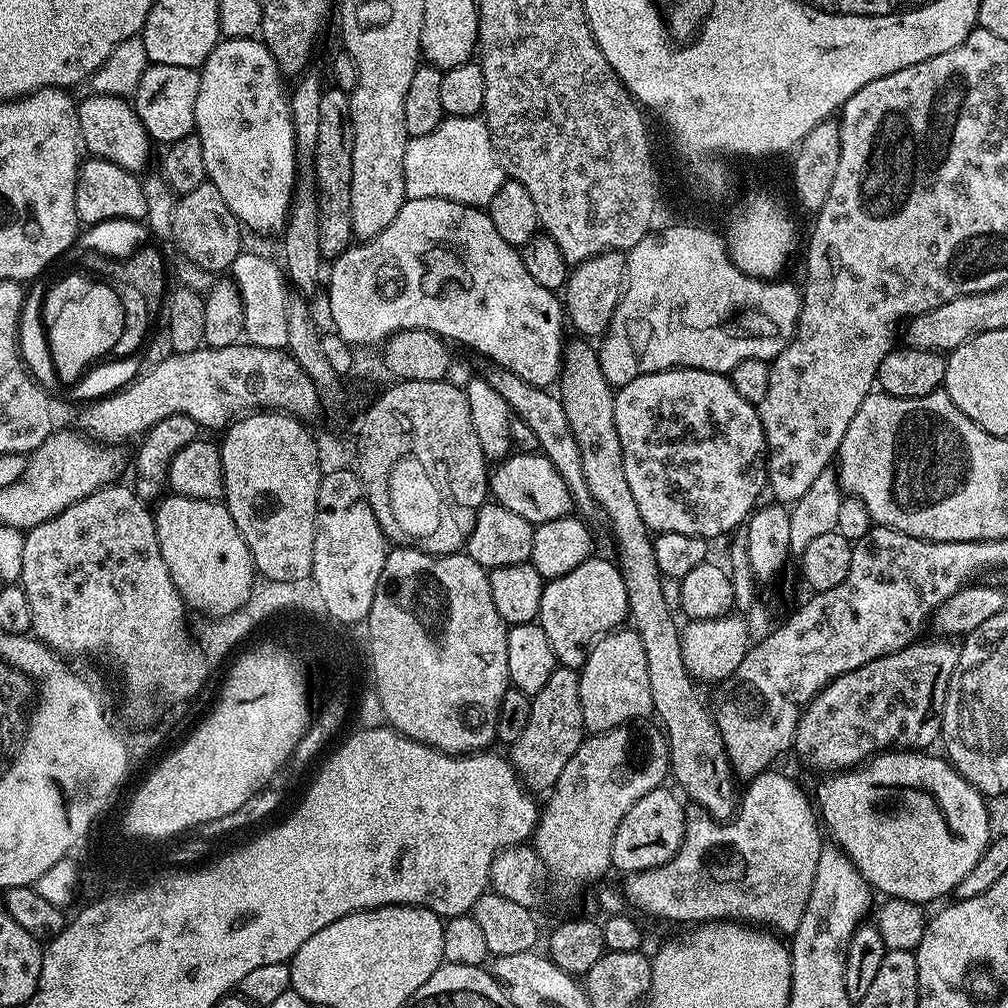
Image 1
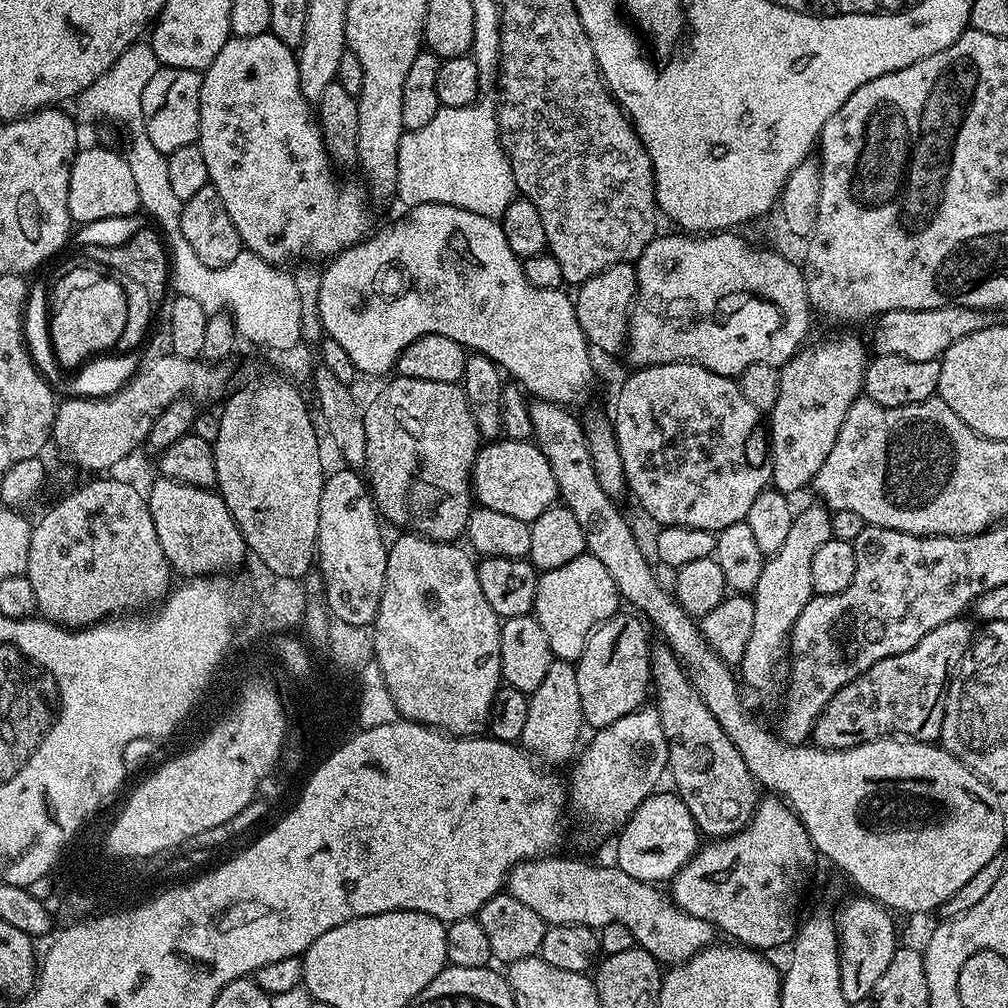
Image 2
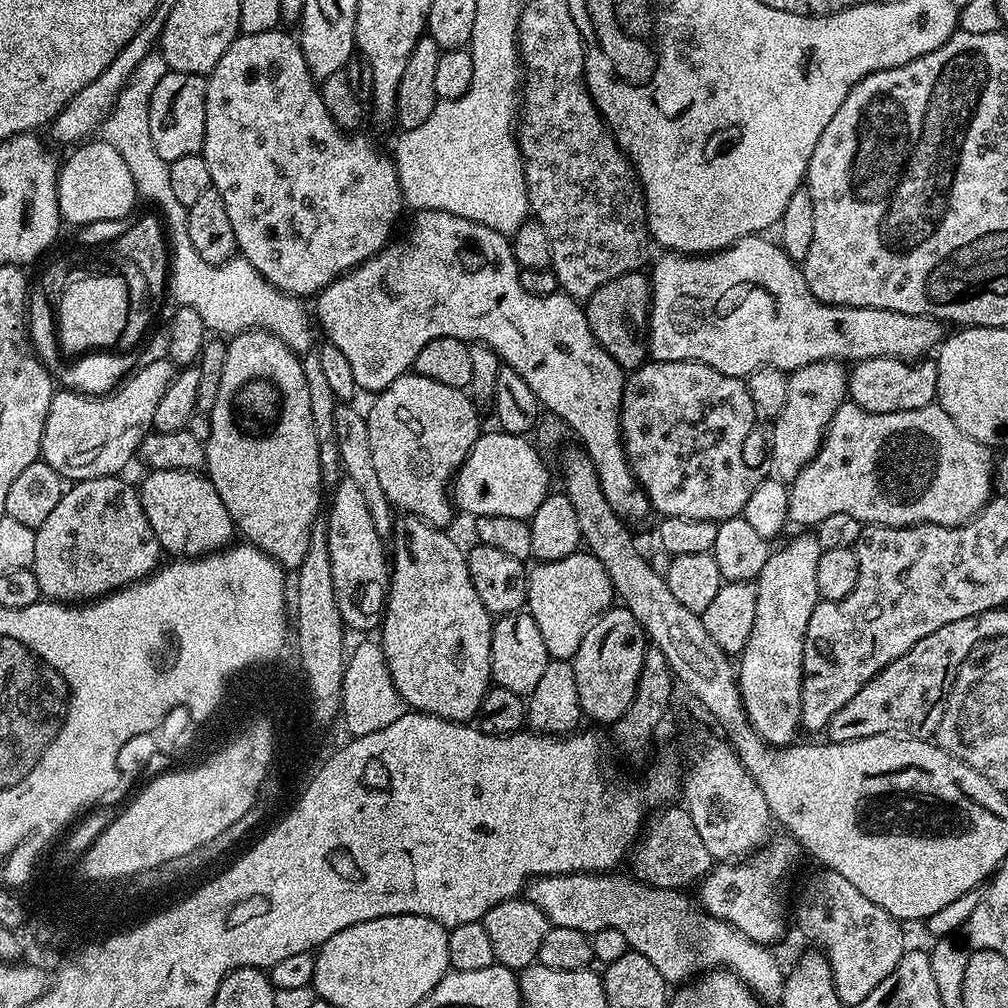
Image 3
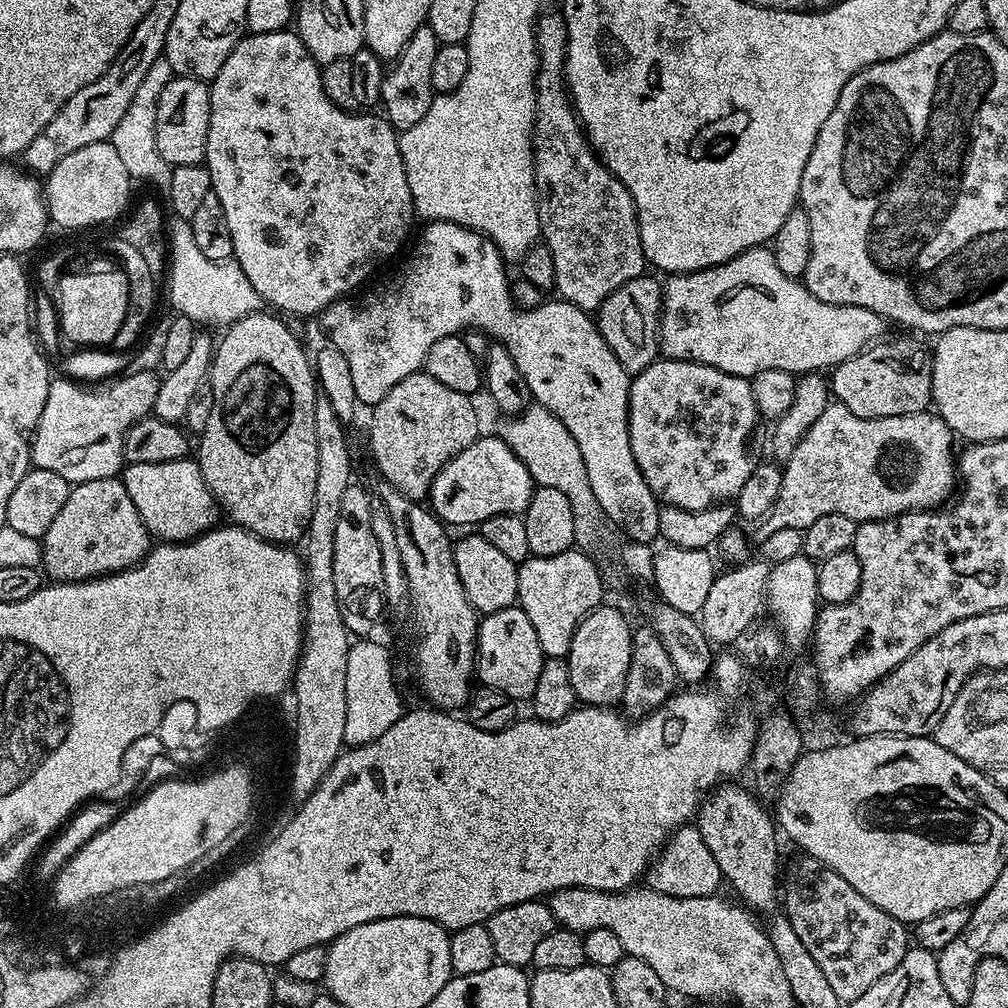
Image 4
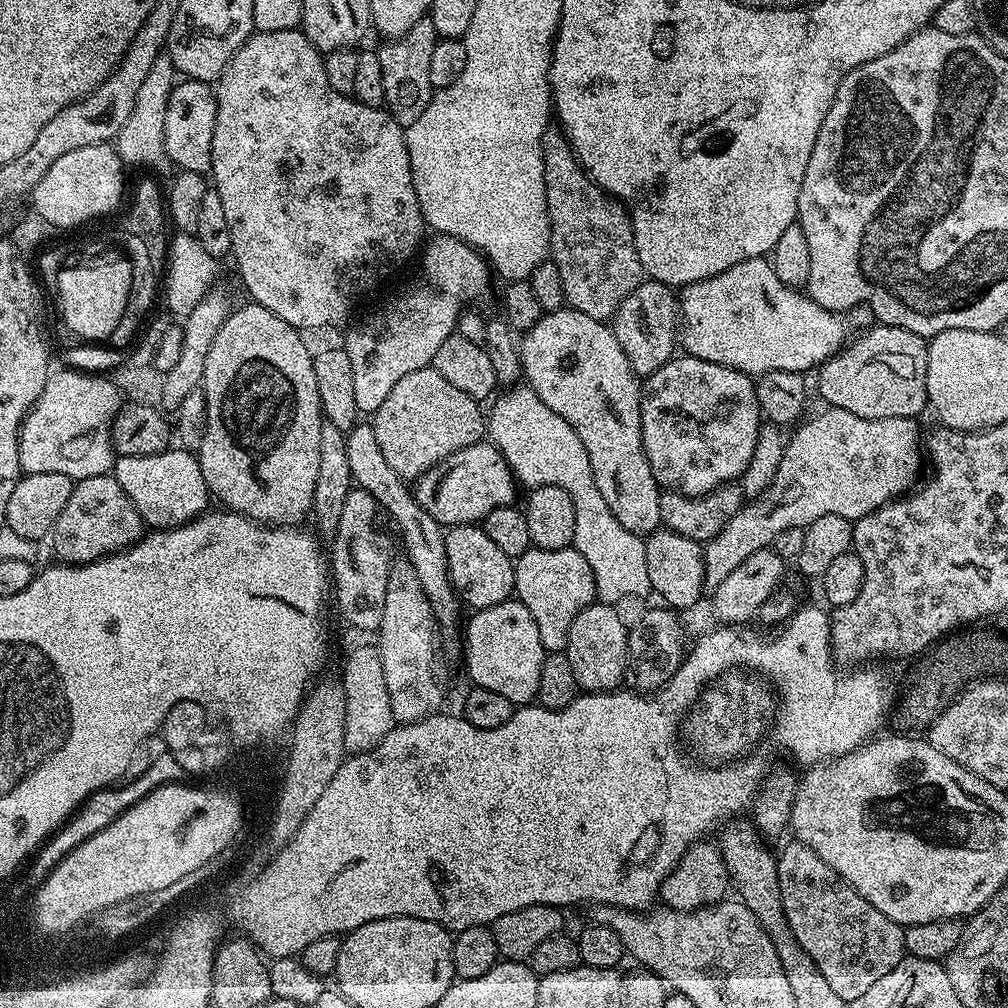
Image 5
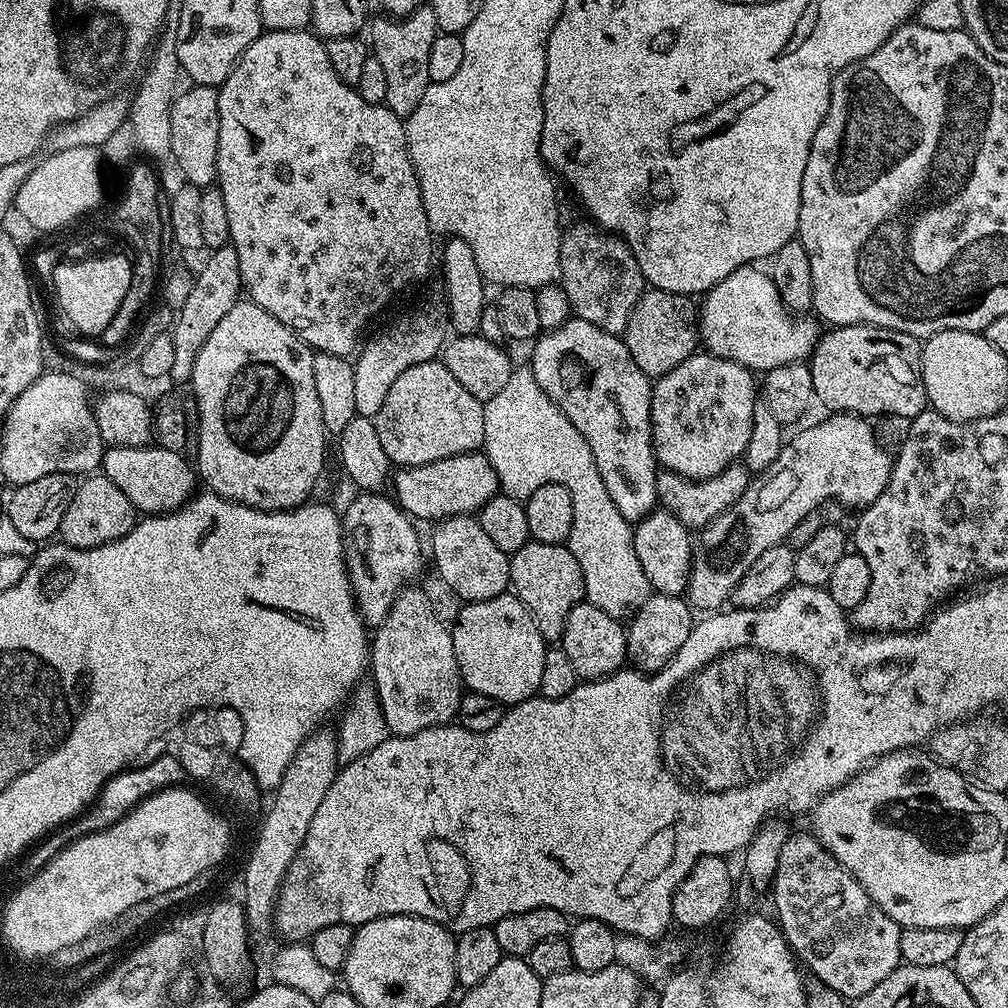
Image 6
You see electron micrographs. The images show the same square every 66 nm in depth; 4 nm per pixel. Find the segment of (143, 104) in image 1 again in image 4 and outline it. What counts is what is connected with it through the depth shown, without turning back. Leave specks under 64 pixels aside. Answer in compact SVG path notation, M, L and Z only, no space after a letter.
M173 75L172 80L166 82L166 90L162 90L162 94L158 94L158 106L156 107L158 150L162 153L162 158L166 158L166 162L173 168L204 164L206 134L210 130L210 94L208 90L209 85L203 80L195 80L193 76Z

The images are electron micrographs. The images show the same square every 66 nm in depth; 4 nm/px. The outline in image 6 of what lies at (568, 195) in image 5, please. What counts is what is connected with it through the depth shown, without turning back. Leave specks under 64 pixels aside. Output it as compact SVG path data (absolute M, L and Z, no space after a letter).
M595 222L588 224L572 224L563 229L560 238L560 278L559 285L563 288L570 302L575 319L585 320L598 326L604 332L620 336L626 330L630 314L646 291L646 281L634 254L623 238L603 229Z

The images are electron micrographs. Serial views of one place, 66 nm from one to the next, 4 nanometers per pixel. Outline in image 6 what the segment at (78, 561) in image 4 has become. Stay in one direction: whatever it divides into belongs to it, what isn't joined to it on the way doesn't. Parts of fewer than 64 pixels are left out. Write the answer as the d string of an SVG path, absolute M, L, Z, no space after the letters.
M92 474L77 483L74 498L70 498L66 514L62 514L58 536L63 543L74 548L96 548L99 544L122 538L137 522L138 513L130 498L126 498L110 478Z

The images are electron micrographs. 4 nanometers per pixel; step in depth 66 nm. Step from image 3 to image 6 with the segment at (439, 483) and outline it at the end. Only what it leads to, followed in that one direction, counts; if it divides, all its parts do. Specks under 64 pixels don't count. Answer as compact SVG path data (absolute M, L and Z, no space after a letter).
M433 358L402 370L402 374L394 378L394 386L390 386L386 402L382 402L382 410L378 410L374 419L382 450L386 450L389 461L400 468L417 468L442 458L483 449L483 408L481 400L460 385L443 362Z

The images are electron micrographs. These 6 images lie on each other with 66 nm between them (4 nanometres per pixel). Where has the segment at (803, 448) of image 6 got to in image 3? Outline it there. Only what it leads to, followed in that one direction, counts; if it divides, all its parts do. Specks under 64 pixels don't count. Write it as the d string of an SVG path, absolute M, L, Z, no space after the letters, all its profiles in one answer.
M845 402L838 406L834 418L828 423L828 430L824 434L818 454L790 481L788 519L792 524L815 526L822 522L822 518L830 518L830 514L851 514L854 518L858 518L861 525L864 526L881 524L887 528L908 528L912 524L937 524L956 528L971 520L973 516L977 516L992 498L994 491L994 456L992 460L992 455L994 452L989 445L979 444L974 438L970 438L970 434L962 434L962 430L958 430L958 425L954 423L954 418L950 418L950 414L946 414L946 410L942 410L939 403L933 402L918 410L898 410L894 414L874 414L862 410L857 404Z

